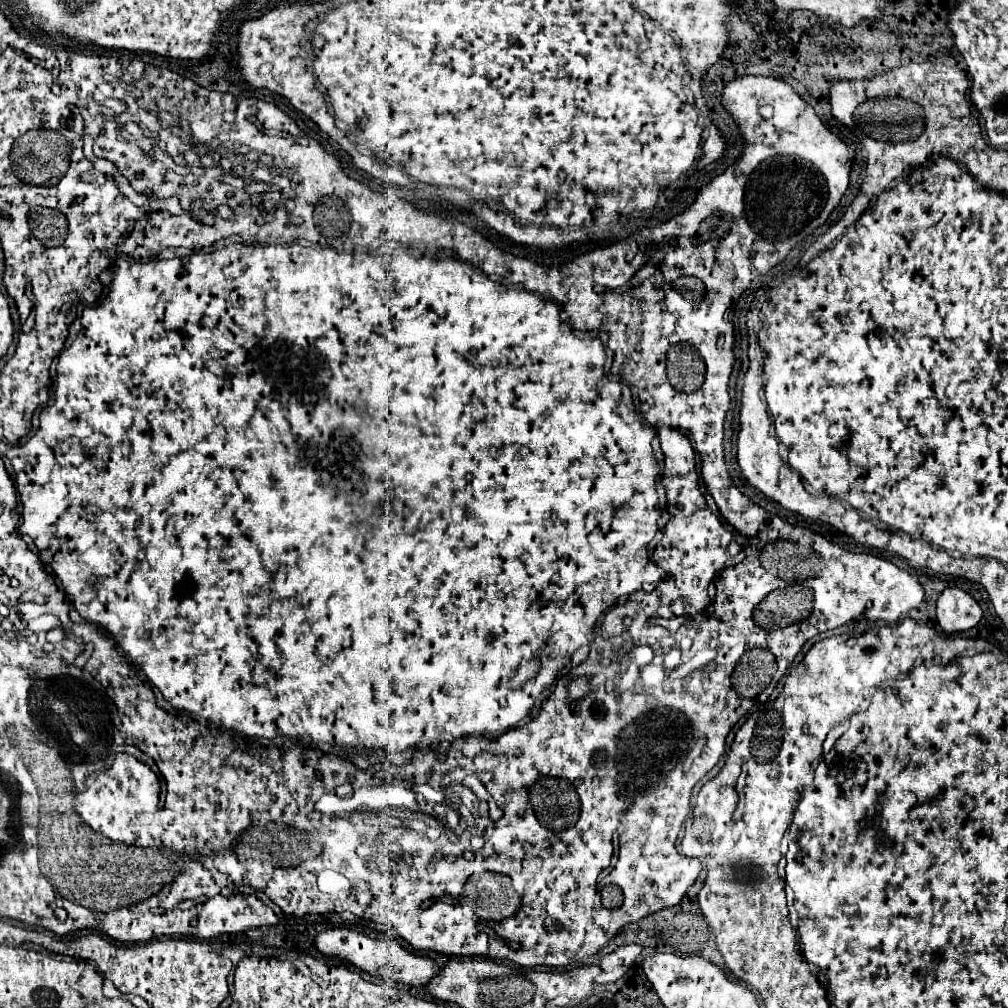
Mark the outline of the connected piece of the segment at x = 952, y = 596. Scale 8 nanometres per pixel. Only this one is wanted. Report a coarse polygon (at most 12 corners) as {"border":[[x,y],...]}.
{"border":[[945,588],[937,622],[947,634],[979,624],[983,610],[961,588]]}

